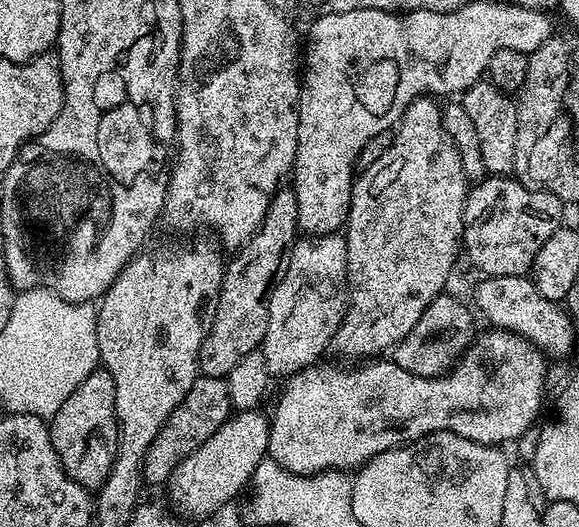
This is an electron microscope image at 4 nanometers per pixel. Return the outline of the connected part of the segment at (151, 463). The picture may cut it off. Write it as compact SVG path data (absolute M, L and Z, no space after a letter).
M209 375L197 377L190 393L177 405L174 413L170 413L166 425L162 425L162 429L154 437L144 458L143 482L167 484L178 464L208 437L214 437L216 430L230 418L233 411L228 384L224 379Z

